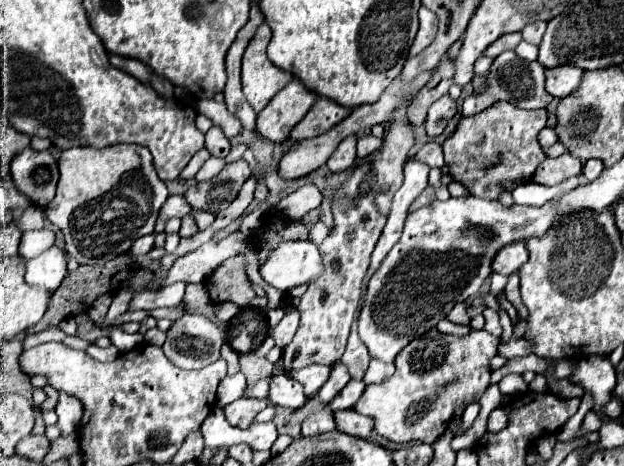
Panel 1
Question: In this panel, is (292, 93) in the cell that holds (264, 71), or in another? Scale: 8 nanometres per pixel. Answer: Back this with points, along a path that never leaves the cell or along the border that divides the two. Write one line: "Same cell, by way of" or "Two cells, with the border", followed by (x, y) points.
Two cells, with the border (257, 113), (261, 112), (273, 99), (273, 96), (289, 84), (294, 77)

